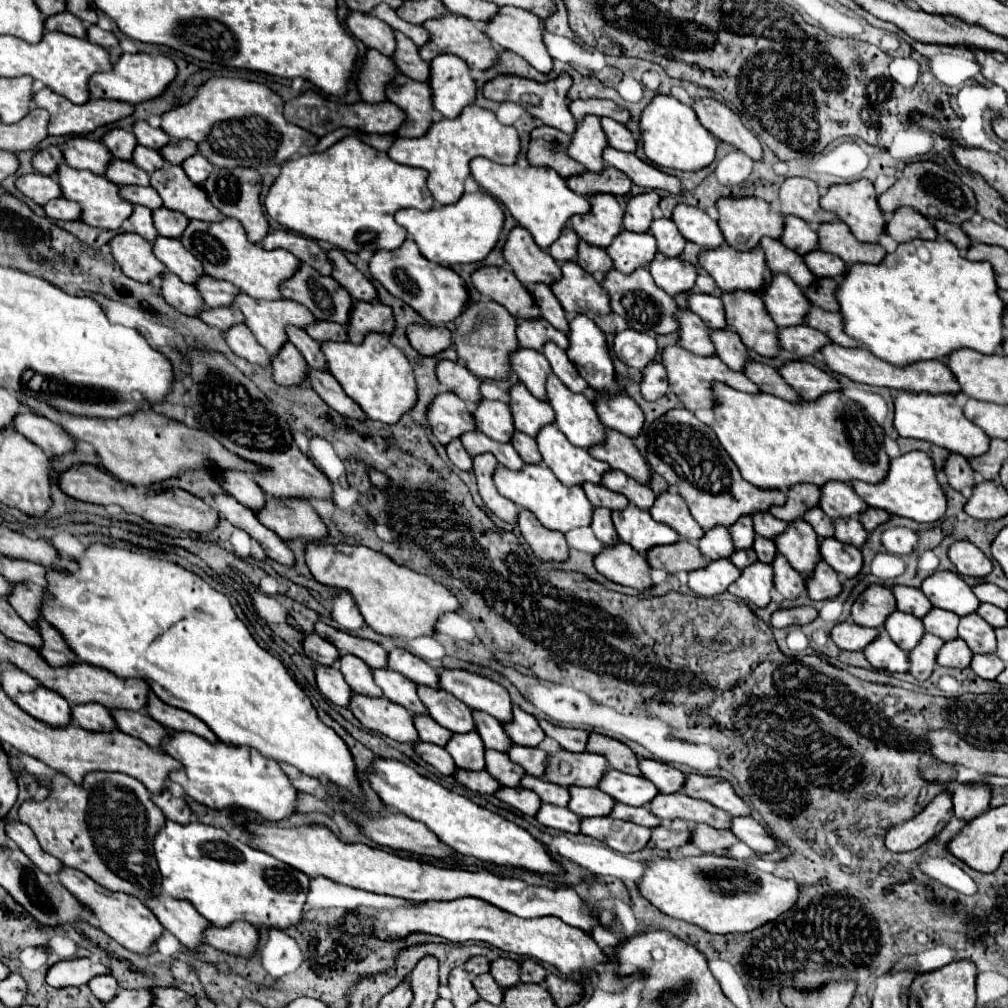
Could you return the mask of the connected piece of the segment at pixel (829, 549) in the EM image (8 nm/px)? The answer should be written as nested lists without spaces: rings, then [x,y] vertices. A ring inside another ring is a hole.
[[[820,538],[820,554],[822,558],[846,578],[852,578],[862,568],[862,554],[852,544],[842,544],[836,538]]]

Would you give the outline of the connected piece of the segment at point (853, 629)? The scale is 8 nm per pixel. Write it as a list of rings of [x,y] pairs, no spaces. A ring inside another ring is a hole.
[[[846,620],[846,622],[838,622],[832,628],[830,638],[842,650],[864,650],[864,646],[872,642],[872,638],[876,638],[876,628],[864,628],[858,626],[856,622]]]

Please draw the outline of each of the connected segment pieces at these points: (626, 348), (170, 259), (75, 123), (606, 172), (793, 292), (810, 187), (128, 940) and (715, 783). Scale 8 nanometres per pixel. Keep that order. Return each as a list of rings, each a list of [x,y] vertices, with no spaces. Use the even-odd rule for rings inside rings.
[[[626,328],[622,332],[616,332],[614,336],[614,354],[632,368],[642,370],[648,362],[652,362],[656,358],[656,340],[652,336],[648,336],[646,332],[638,332],[632,328]]]
[[[158,236],[152,244],[152,252],[172,274],[180,276],[180,280],[188,284],[194,284],[196,278],[204,274],[202,264],[188,250],[184,250],[178,238]]]
[[[42,88],[38,90],[34,96],[32,96],[32,102],[38,106],[38,108],[44,108],[50,112],[50,122],[48,122],[48,134],[52,136],[82,136],[82,134],[88,134],[92,130],[96,130],[98,126],[104,126],[104,124],[110,124],[110,122],[116,122],[128,114],[132,114],[134,106],[128,104],[128,102],[120,102],[120,100],[94,100],[90,98],[88,102],[84,104],[72,104],[70,100],[66,100],[64,96],[48,90],[48,88]]]
[[[606,166],[602,172],[582,172],[576,176],[568,176],[566,184],[576,194],[592,194],[592,192],[606,192],[614,196],[626,196],[630,192],[630,178],[624,172],[616,170],[614,166]]]
[[[772,274],[770,284],[760,292],[760,298],[778,326],[802,324],[804,314],[810,310],[804,290],[792,282],[786,274]]]
[[[786,178],[780,186],[780,204],[782,214],[792,214],[808,224],[822,224],[832,222],[836,216],[832,212],[826,212],[818,204],[820,190],[818,186],[808,178]]]
[[[62,868],[60,872],[60,882],[62,886],[66,886],[84,906],[88,906],[94,916],[100,922],[100,930],[106,932],[110,938],[114,938],[116,942],[120,942],[124,948],[128,948],[130,952],[136,954],[150,954],[150,948],[156,944],[156,940],[164,934],[162,924],[158,922],[158,918],[154,916],[154,912],[136,896],[124,894],[124,892],[108,892],[106,888],[102,888],[100,884],[96,884],[94,880],[90,880],[84,872],[74,870],[74,868]]]
[[[686,774],[682,792],[692,798],[708,800],[714,806],[726,810],[730,816],[744,816],[750,814],[750,808],[736,796],[730,782],[716,776],[700,776],[700,774]]]

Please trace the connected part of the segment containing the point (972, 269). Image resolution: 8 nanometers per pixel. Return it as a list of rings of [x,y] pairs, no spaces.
[[[916,238],[898,244],[898,250],[894,254],[886,254],[886,258],[878,264],[850,264],[842,274],[834,296],[840,304],[844,332],[868,348],[874,356],[896,366],[906,366],[918,360],[944,358],[948,352],[958,348],[972,348],[982,354],[994,354],[1004,338],[1000,322],[1004,304],[998,298],[992,266],[988,262],[966,260],[960,250],[952,246],[952,242],[940,238]]]

